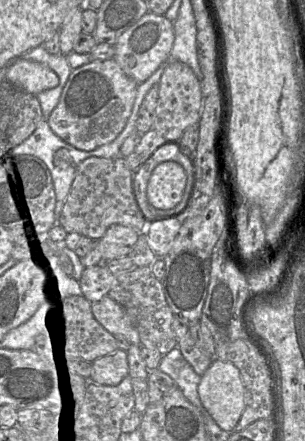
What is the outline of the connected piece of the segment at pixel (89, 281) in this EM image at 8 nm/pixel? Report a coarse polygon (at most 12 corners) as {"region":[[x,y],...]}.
{"region":[[107,265],[86,267],[80,281],[92,303],[107,297],[117,276]]}

